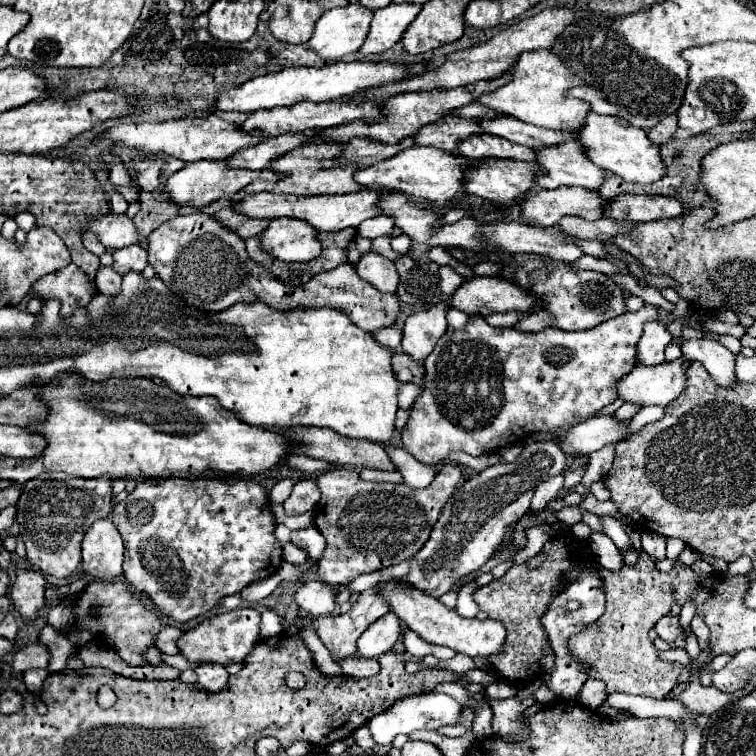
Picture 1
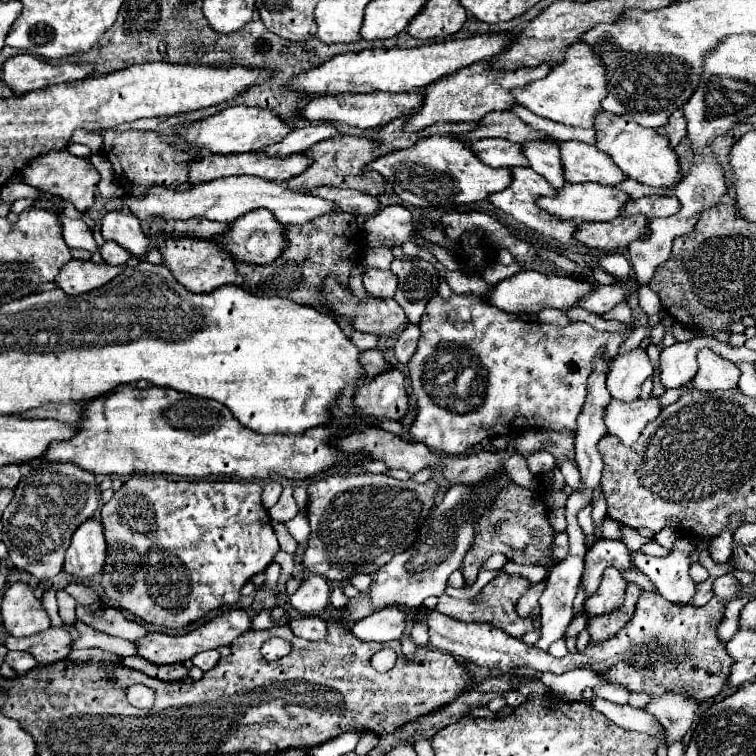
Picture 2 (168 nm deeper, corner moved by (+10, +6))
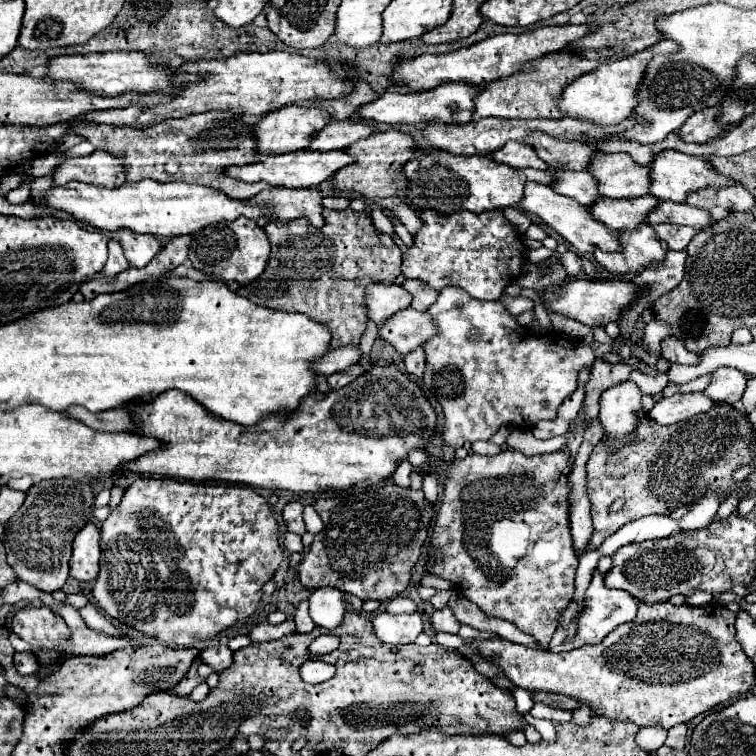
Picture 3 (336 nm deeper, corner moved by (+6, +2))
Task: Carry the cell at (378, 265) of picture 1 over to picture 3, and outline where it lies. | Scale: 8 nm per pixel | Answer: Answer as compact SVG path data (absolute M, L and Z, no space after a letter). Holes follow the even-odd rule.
M372 283L366 287L366 309L368 319L382 327L388 317L410 307L410 293L394 283Z

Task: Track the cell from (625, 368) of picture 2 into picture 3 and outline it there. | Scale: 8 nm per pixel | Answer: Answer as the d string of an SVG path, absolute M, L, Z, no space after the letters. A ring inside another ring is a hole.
M632 381L610 387L600 397L600 423L604 427L602 441L614 453L628 443L628 435L636 433L640 411L640 389Z

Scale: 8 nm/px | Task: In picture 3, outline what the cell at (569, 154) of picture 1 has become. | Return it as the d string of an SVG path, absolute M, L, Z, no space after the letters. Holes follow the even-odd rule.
M596 153L590 163L600 193L612 199L638 199L650 191L648 167L640 167L626 153Z

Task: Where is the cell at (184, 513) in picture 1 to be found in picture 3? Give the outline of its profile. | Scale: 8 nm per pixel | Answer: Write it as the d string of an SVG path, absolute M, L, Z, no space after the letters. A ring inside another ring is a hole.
M136 479L120 505L102 523L100 575L92 595L120 623L168 647L192 647L256 611L262 587L278 571L284 555L280 525L270 503L250 487L230 483L188 483L178 479Z

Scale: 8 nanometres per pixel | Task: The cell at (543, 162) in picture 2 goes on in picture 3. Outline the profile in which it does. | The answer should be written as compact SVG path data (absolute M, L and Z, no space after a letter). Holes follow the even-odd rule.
M554 171L558 175L558 181L552 185L554 191L560 195L576 199L580 205L590 207L594 201L598 201L602 195L598 193L598 181L590 177L588 171Z

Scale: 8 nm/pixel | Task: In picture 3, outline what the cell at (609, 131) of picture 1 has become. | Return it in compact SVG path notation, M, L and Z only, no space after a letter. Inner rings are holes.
M680 151L658 153L654 157L652 167L650 167L650 177L652 177L650 193L656 195L660 201L674 201L674 203L686 203L686 199L692 191L700 191L706 187L730 187L730 185L734 185L734 181L730 177L716 171L712 167L712 163L708 163L706 159L684 155Z

